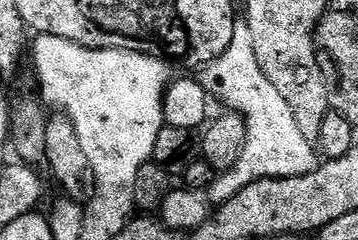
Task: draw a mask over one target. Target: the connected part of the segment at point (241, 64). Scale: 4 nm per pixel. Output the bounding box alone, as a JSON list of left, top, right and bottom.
[201,23,317,204]

